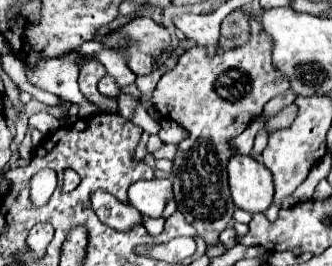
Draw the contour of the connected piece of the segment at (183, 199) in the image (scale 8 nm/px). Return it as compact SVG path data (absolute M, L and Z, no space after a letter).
M250 21L250 41L246 45L234 49L218 47L214 57L208 57L204 47L188 49L178 65L158 81L150 97L152 107L156 107L162 117L176 121L188 131L186 141L178 143L178 153L172 161L174 201L186 221L194 225L198 235L208 243L218 241L218 235L226 229L236 209L226 173L226 163L234 155L228 145L230 139L238 137L272 97L290 87L290 81L274 69L272 43L262 25Z

